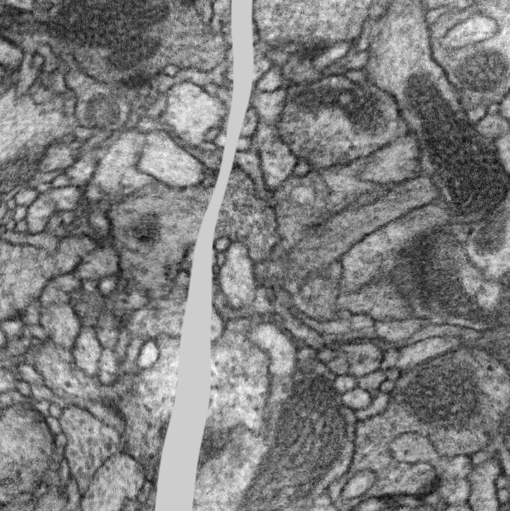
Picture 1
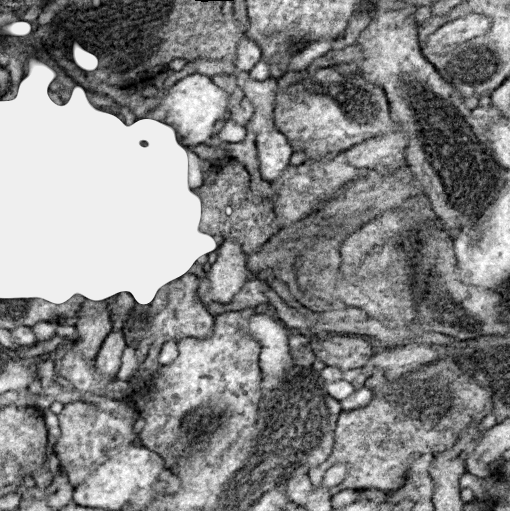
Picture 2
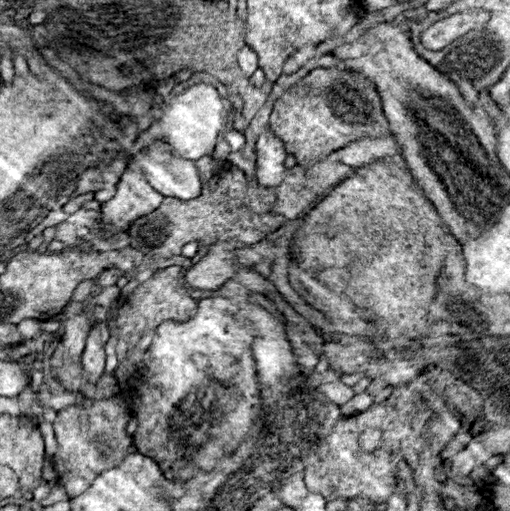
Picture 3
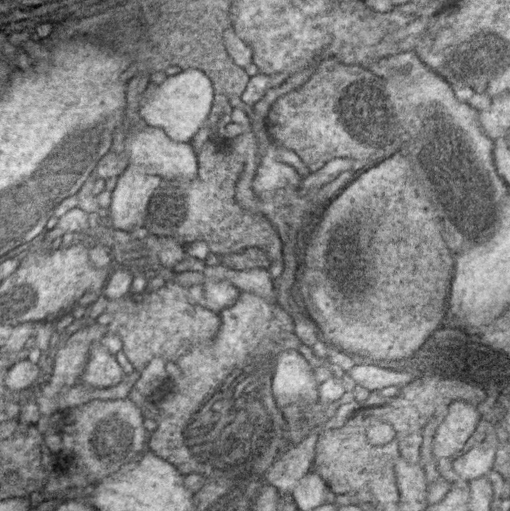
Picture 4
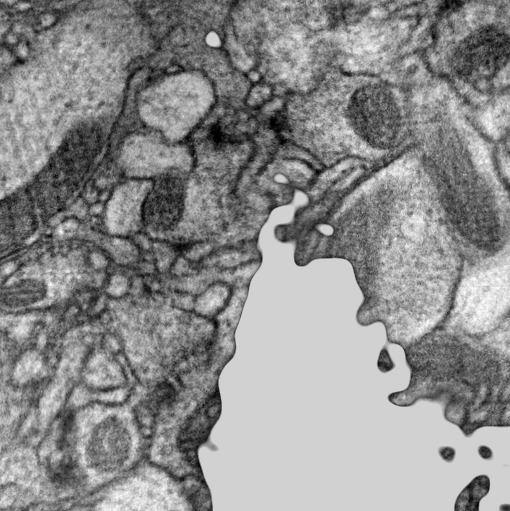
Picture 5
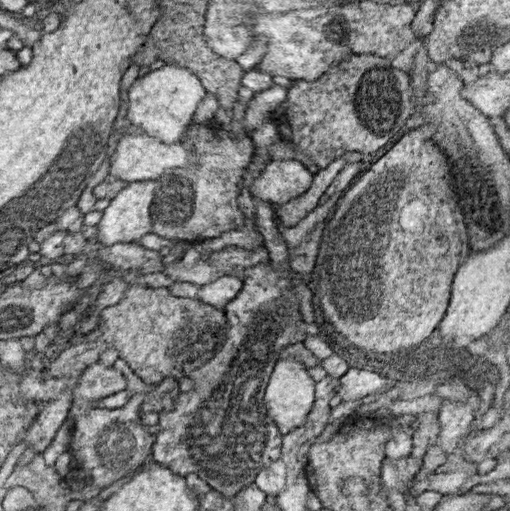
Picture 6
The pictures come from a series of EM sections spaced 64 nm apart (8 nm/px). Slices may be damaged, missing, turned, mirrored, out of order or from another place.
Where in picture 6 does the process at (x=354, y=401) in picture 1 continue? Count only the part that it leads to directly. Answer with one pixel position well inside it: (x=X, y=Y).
(x=327, y=385)

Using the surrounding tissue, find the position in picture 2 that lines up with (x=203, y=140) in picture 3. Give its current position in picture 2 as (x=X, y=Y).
(x=199, y=127)

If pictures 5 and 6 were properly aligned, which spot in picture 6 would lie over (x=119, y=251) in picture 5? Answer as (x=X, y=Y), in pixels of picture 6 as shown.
(x=119, y=257)

